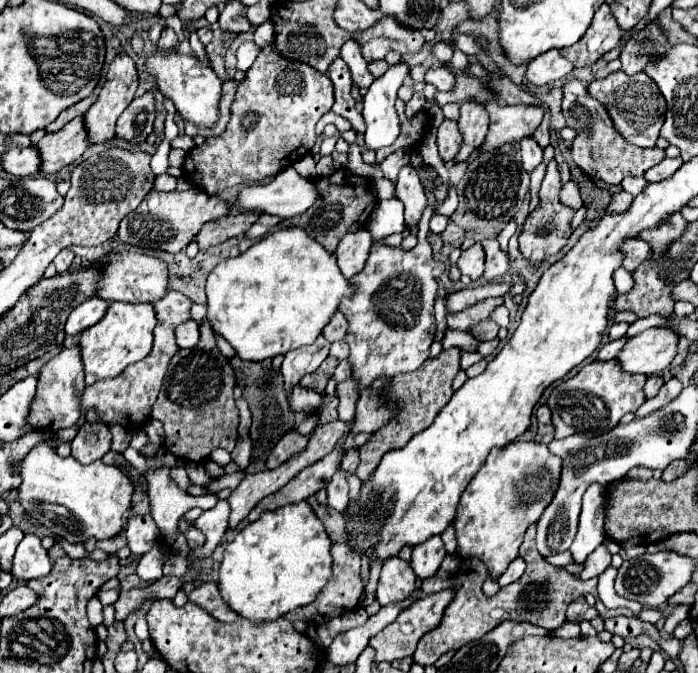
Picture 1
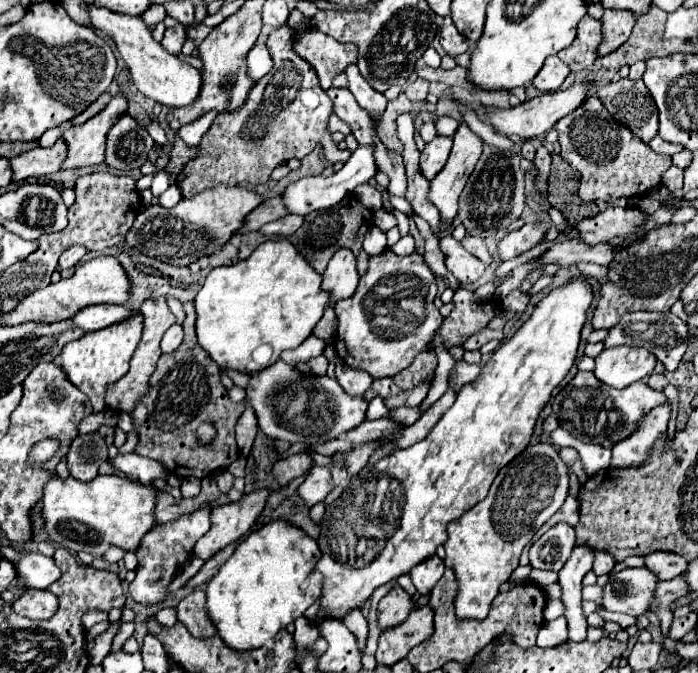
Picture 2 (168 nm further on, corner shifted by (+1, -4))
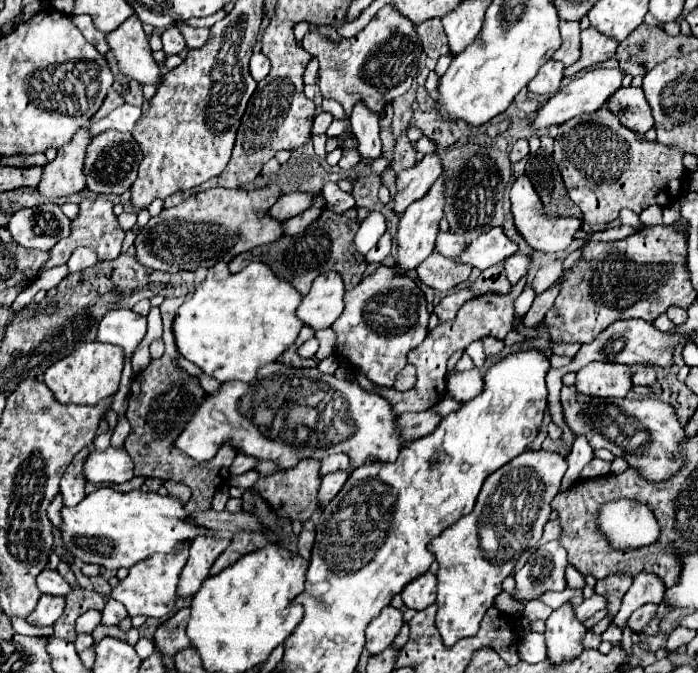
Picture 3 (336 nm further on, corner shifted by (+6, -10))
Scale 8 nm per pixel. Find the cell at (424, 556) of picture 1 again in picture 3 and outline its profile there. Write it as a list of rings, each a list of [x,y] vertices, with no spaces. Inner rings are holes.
[[[424,572],[420,578],[412,580],[402,590],[402,600],[406,608],[424,610],[436,600],[436,576],[432,572]]]

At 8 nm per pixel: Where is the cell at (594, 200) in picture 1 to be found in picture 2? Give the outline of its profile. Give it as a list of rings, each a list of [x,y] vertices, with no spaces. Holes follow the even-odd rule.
[[[553,152],[553,164],[551,164],[551,182],[553,190],[549,190],[549,202],[551,206],[559,208],[563,216],[573,224],[577,224],[583,218],[591,218],[599,212],[595,202],[585,204],[579,200],[577,190],[579,190],[579,174],[561,158],[561,154]]]

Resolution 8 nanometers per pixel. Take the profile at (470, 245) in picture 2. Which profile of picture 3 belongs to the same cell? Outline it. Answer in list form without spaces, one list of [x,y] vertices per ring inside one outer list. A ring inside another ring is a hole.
[[[438,232],[436,238],[436,252],[446,256],[446,258],[454,258],[458,256],[462,250],[466,248],[466,240],[460,234],[452,234],[452,232]]]

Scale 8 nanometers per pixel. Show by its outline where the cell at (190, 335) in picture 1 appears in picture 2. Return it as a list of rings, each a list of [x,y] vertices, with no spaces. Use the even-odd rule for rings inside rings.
[[[173,324],[165,332],[165,336],[161,340],[161,350],[163,352],[175,352],[175,348],[179,348],[181,342],[183,342],[183,326],[181,324]]]

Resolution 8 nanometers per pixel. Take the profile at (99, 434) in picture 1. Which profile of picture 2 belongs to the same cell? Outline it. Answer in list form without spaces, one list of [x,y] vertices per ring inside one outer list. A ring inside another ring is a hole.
[[[99,432],[77,436],[67,452],[67,466],[73,478],[87,482],[97,476],[97,468],[107,460],[107,444]]]

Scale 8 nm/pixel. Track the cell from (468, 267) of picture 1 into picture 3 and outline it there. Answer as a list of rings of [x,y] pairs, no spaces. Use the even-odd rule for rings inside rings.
[[[434,252],[416,268],[416,272],[422,284],[440,292],[448,292],[460,282],[466,282],[472,268],[464,264],[456,264],[454,260],[442,258],[438,252]]]

